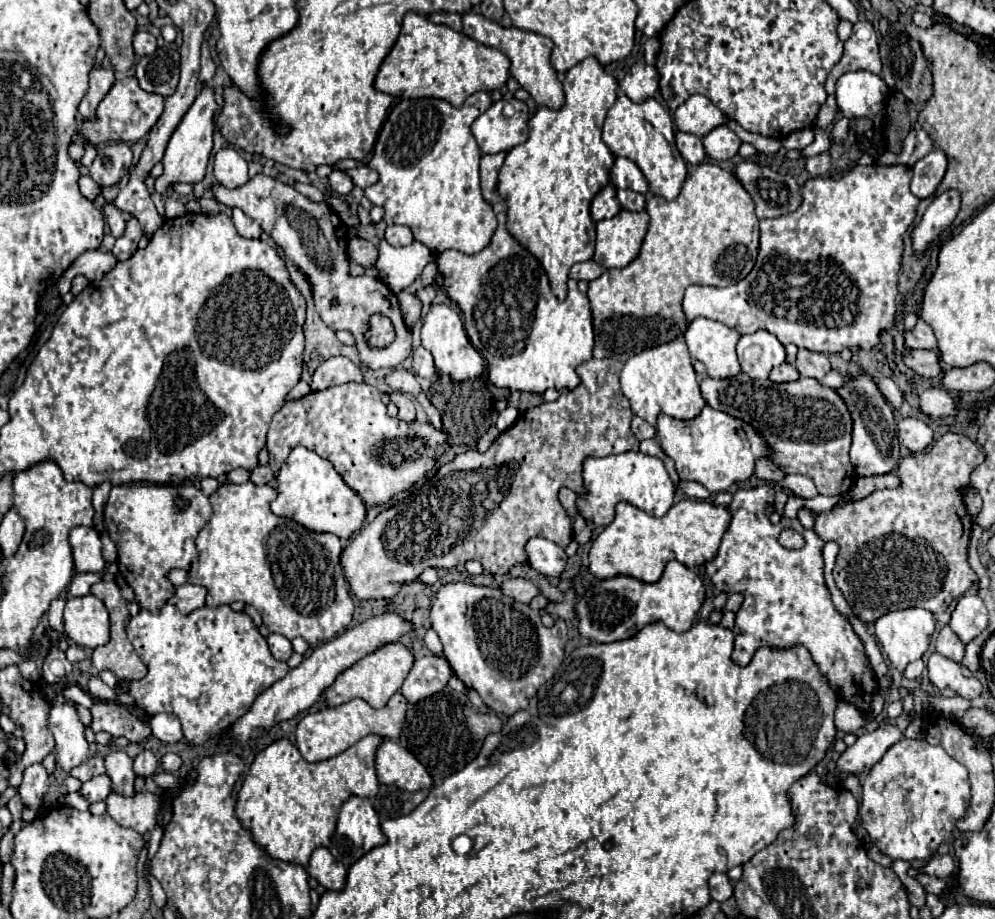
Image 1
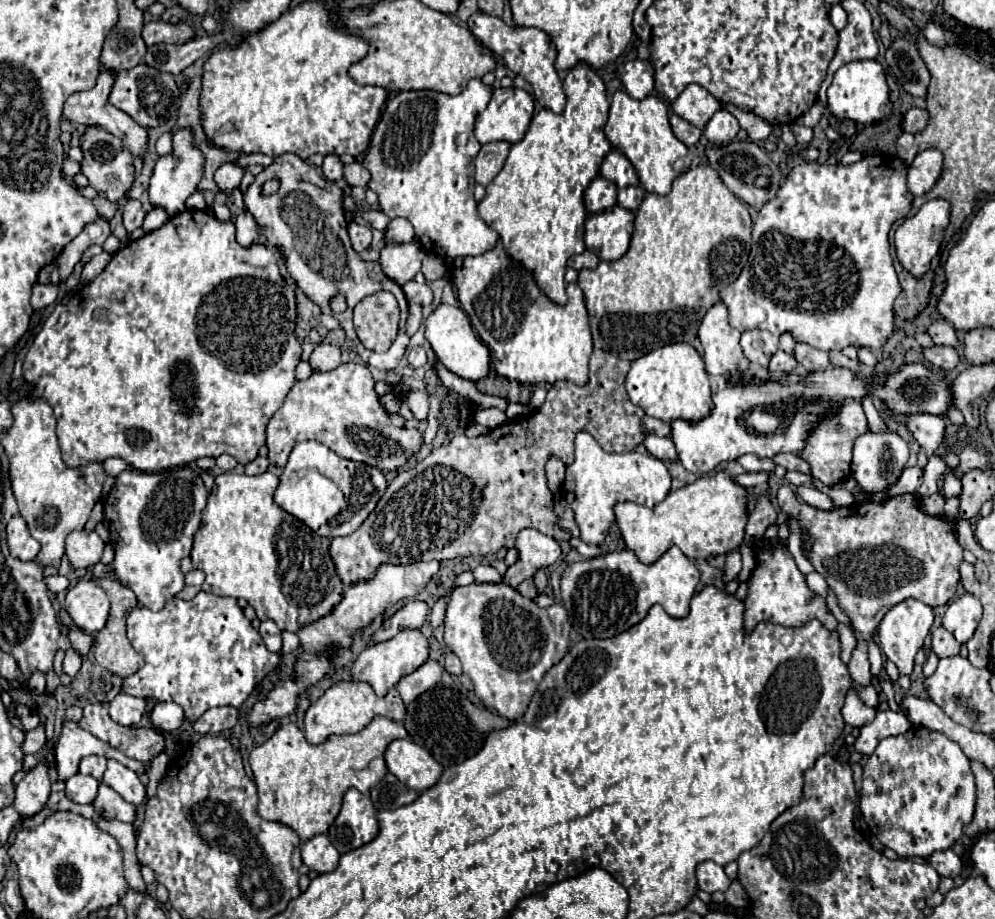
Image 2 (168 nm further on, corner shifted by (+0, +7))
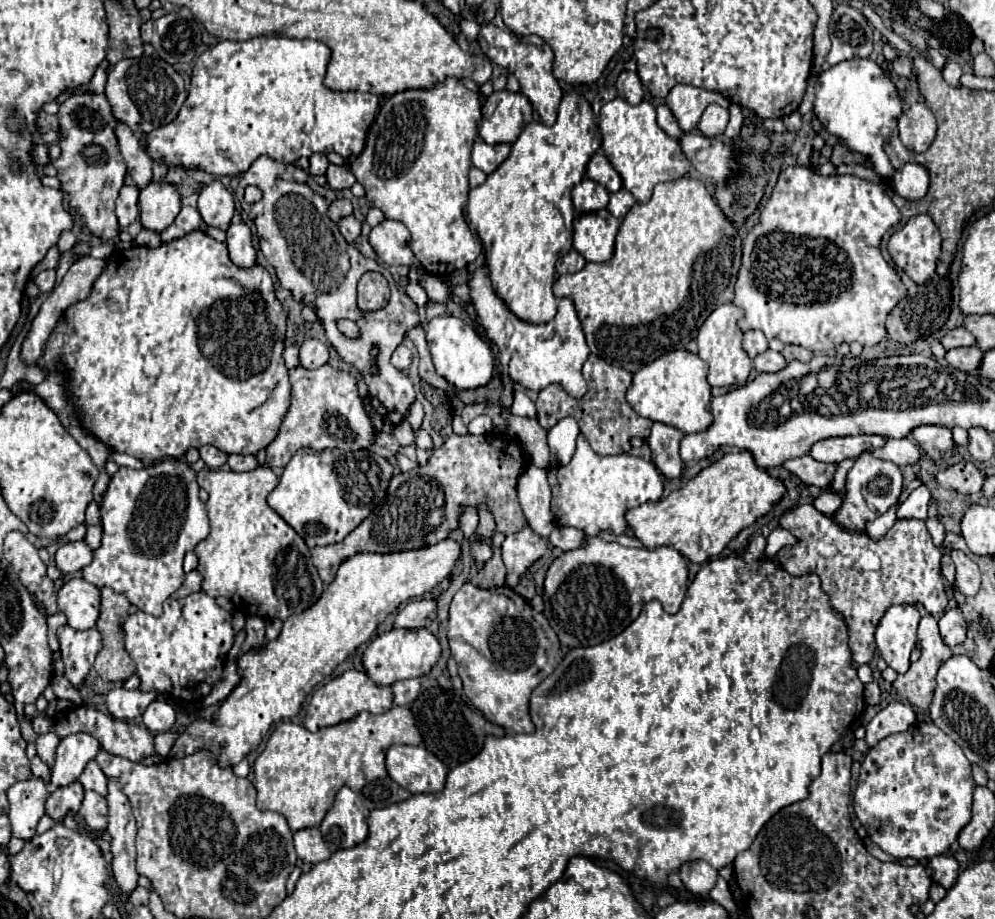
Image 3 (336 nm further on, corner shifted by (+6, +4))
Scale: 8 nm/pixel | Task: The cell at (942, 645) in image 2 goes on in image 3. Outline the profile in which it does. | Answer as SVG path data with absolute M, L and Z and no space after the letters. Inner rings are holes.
M924 615L920 619L920 627L918 627L918 639L920 639L920 649L922 649L922 655L916 663L910 665L910 669L904 673L904 675L898 675L896 681L892 683L892 687L896 689L896 693L906 699L912 709L918 713L918 715L928 715L928 709L930 709L930 701L934 697L934 689L936 689L936 673L940 669L940 665L952 657L952 651L948 645L944 645L940 633L938 633L938 621L932 617L932 615Z

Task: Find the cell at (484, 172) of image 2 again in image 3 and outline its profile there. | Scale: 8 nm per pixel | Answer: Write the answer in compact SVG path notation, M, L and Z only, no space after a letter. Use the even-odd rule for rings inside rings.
M484 141L474 143L472 163L484 173L492 173L510 155L510 151L512 151L512 145L488 145Z

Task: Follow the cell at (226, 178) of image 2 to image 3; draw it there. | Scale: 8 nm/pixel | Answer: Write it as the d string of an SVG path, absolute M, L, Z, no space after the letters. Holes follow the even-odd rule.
M212 181L210 185L204 185L200 191L198 211L210 227L226 231L234 215L234 197L220 181Z

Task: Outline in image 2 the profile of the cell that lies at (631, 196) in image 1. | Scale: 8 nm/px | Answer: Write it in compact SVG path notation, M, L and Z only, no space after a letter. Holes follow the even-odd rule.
M626 186L626 188L620 188L618 190L618 204L622 208L628 208L632 212L638 210L642 198L644 198L644 188L642 186Z

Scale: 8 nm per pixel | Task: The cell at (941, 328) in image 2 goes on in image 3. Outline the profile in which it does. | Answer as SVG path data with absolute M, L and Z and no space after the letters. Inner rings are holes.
M958 327L958 329L952 329L944 339L940 339L940 343L942 343L946 349L970 347L970 345L976 345L976 337L974 337L966 327Z

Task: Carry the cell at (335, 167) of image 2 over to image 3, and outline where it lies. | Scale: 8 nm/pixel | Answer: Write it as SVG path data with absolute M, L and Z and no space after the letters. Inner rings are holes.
M322 153L310 155L310 167L308 167L310 175L324 175L326 169L328 169L328 159L326 159L326 155L322 155Z

